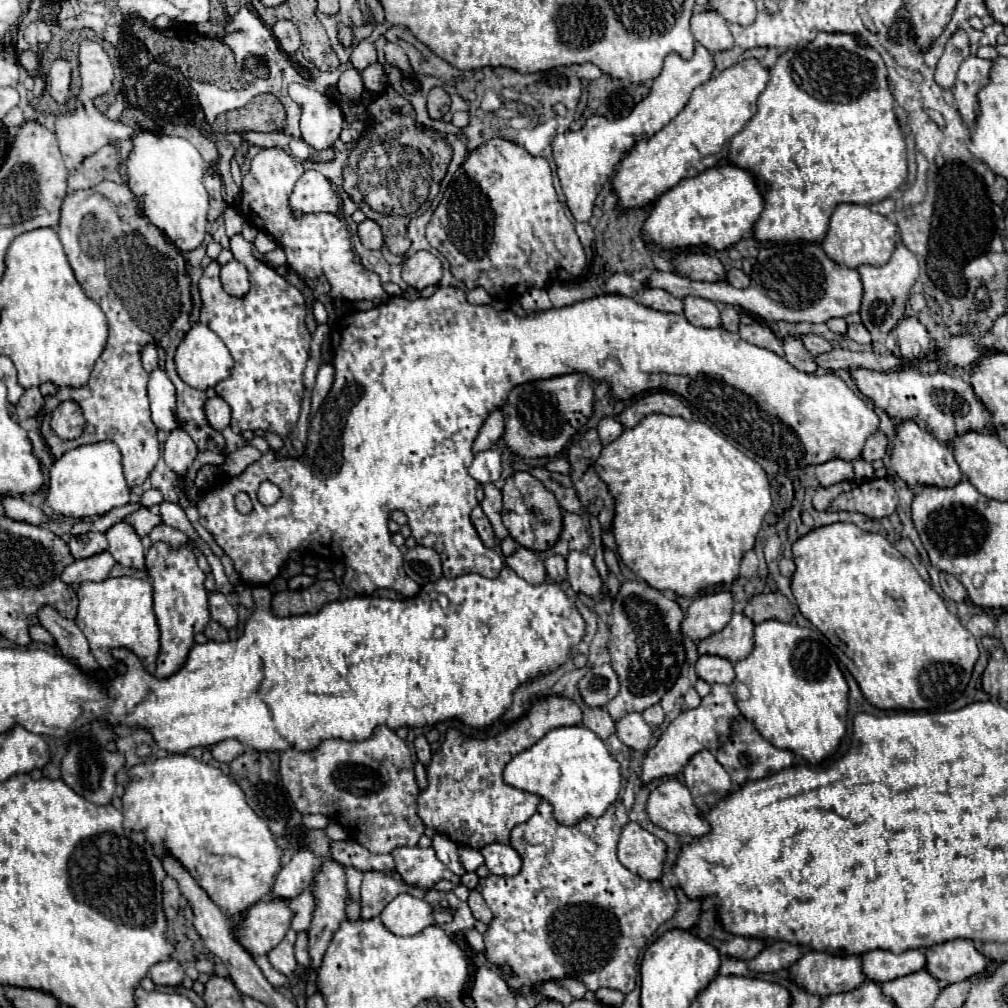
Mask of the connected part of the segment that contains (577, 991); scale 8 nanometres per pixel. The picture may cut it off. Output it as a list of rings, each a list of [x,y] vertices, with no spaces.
[[[564,979],[564,981],[558,981],[558,985],[566,987],[572,993],[574,999],[582,999],[584,993],[586,993],[586,987],[580,981],[576,981],[576,979]]]

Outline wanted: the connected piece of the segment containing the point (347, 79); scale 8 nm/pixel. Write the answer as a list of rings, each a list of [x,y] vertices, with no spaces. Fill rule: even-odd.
[[[352,67],[352,69],[346,69],[346,71],[340,75],[338,91],[340,91],[342,95],[346,95],[348,99],[352,99],[352,101],[360,99],[362,91],[364,91],[364,85],[362,85],[360,73],[358,73],[354,67]]]

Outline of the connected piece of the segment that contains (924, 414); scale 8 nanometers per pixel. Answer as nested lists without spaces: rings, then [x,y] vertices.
[[[854,369],[852,377],[858,389],[868,399],[872,399],[876,407],[884,409],[892,419],[914,421],[916,425],[920,425],[920,429],[928,427],[928,433],[932,433],[932,437],[936,437],[946,447],[952,445],[952,439],[970,431],[996,435],[996,427],[992,425],[992,413],[974,393],[972,385],[962,377],[952,377],[946,373],[922,375],[918,369],[902,369],[900,373]]]

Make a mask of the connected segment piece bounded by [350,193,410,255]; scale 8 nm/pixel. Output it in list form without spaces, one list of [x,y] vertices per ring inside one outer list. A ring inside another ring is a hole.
[[[354,193],[354,195],[350,195],[350,197],[358,203],[358,207],[366,213],[368,219],[372,219],[372,221],[376,221],[376,223],[380,225],[388,249],[390,249],[392,253],[396,253],[396,255],[404,255],[404,253],[408,251],[408,247],[410,247],[410,241],[406,239],[408,217],[388,217],[388,215],[384,215],[384,213],[376,213],[376,211],[368,209],[368,205],[362,201],[362,197],[360,197],[358,193]]]

